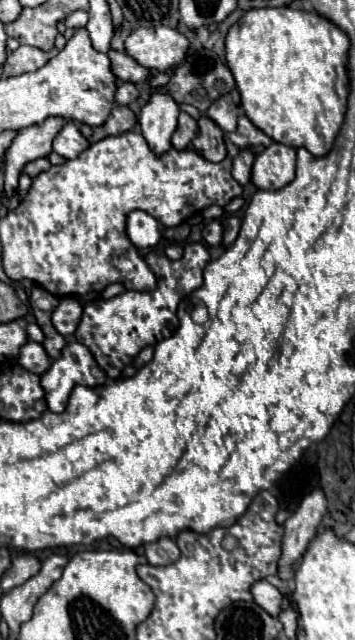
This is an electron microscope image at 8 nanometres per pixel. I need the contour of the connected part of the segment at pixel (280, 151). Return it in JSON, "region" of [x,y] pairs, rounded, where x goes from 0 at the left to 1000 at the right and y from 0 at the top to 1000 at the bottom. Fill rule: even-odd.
{"region":[[[766,222],[744,238],[732,238],[715,250],[710,284],[732,297],[777,297],[828,281],[828,253],[834,231]]]}

